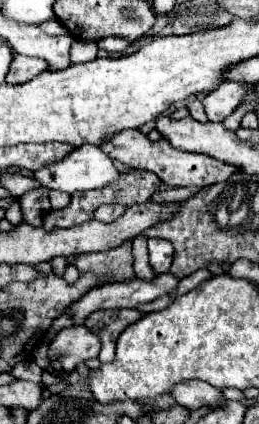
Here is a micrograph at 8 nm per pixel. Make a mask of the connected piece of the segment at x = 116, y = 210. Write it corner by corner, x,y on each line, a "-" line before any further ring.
101,204
97,210
95,210
95,218
97,220
103,220
103,222
111,222
111,220
117,220
121,214
123,214
123,208
121,204

